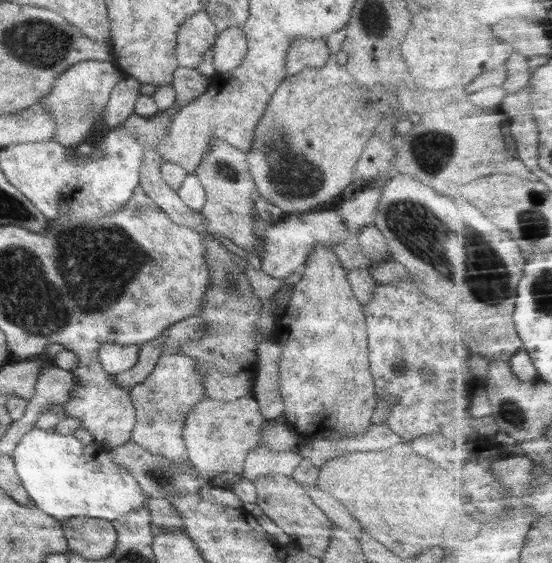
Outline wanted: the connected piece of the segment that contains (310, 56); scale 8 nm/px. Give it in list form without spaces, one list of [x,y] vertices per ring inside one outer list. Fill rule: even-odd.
[[[296,37],[284,57],[286,74],[294,76],[306,68],[322,68],[330,58],[330,49],[324,37]]]

